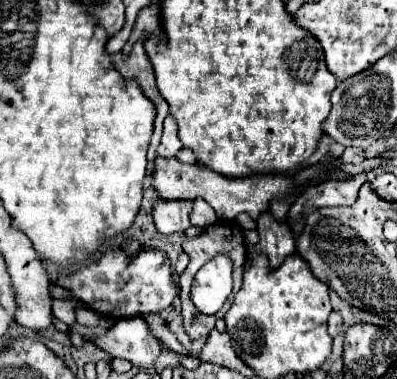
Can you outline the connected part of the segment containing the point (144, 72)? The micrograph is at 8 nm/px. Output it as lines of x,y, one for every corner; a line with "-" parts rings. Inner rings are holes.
137,44
133,46
133,56
129,56
129,60
125,60
125,56
121,56
121,52
113,54
111,56
113,66
117,68
117,71
121,72
125,78
137,78
139,84
141,84
141,90
145,92
145,96
155,104
157,108
157,118
155,118
155,130
153,130
153,136
151,136
151,144
149,144
149,152
147,152
147,176
151,178
151,172
153,172
153,160
155,160
155,150
157,150
157,144
161,140
161,132
163,132
163,120
165,116
169,114
169,106
165,102
165,98
157,92
157,84
155,84
155,72
153,72
153,66
151,66
151,60
147,58
145,50
143,50
143,44

